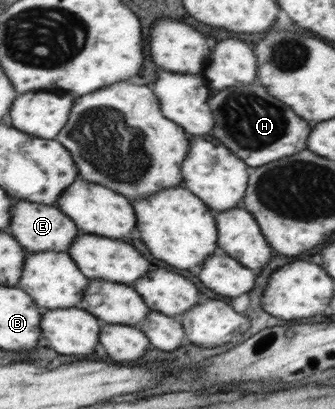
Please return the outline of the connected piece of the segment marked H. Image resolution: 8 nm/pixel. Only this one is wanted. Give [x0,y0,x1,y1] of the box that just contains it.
[209,82,313,168]

